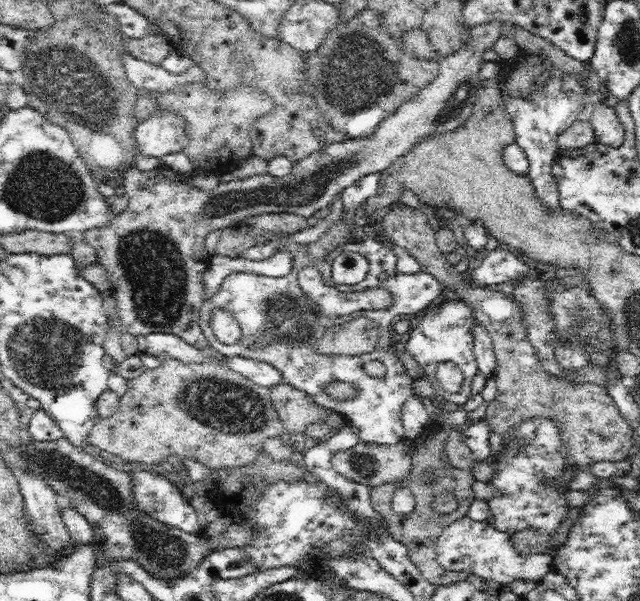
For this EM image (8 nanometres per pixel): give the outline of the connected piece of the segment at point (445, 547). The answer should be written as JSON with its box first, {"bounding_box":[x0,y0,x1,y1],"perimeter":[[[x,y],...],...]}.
{"bounding_box":[436,516,553,585],"perimeter":[[[467,516],[462,518],[462,520],[452,522],[440,534],[436,543],[436,561],[447,571],[461,571],[486,580],[494,579],[496,582],[508,585],[513,580],[533,580],[536,582],[538,579],[544,578],[547,573],[552,571],[553,558],[550,552],[533,555],[520,554],[514,549],[514,543],[512,543],[511,536],[508,533],[496,530],[490,523],[474,521]]]}

